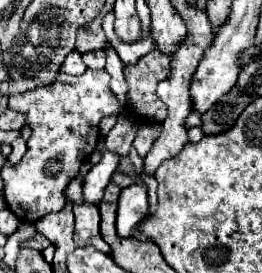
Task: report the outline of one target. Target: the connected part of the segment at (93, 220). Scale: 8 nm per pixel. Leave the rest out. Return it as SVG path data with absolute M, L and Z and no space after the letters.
M76 205L74 207L76 227L74 227L74 241L84 247L92 245L102 253L112 253L110 245L100 235L100 211L96 205Z

